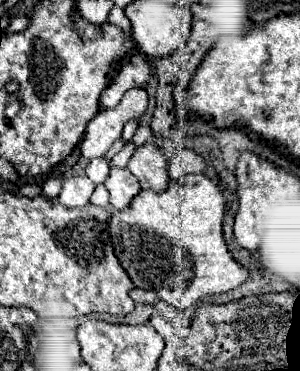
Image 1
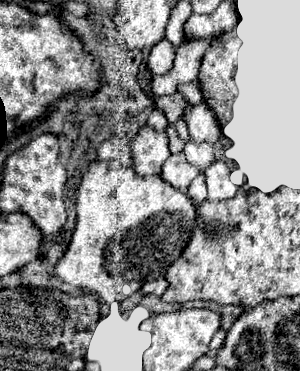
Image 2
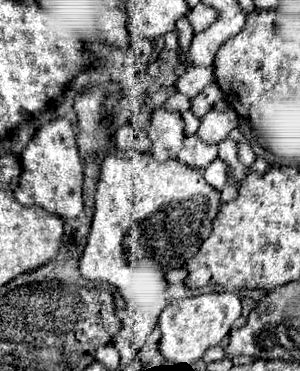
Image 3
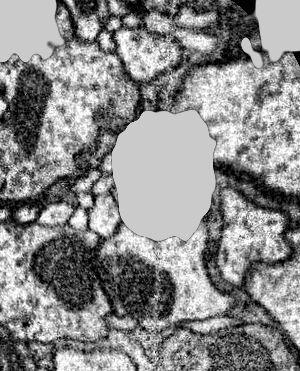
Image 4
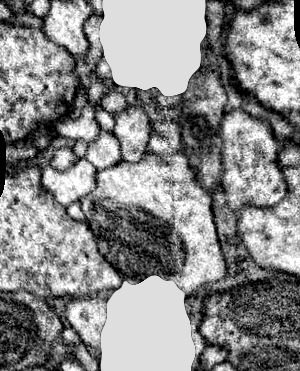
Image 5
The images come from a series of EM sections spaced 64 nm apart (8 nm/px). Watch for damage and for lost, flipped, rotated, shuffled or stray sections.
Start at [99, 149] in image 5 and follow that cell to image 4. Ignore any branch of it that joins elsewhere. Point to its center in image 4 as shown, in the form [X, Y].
[104, 218]

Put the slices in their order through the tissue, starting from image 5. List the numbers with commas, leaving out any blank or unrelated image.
5, 3, 2, 1, 4

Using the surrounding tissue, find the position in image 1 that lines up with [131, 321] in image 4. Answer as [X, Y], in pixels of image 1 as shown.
[155, 295]

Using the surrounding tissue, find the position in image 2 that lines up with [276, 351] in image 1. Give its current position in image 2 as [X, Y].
[17, 338]

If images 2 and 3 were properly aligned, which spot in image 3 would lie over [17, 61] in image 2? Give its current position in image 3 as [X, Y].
[30, 53]

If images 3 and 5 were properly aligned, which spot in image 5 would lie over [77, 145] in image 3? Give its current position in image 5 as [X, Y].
[225, 144]

